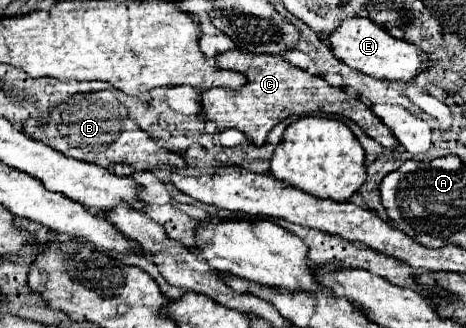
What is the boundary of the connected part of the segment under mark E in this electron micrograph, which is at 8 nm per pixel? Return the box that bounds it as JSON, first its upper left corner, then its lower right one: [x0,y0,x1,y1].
[326,16,428,82]

